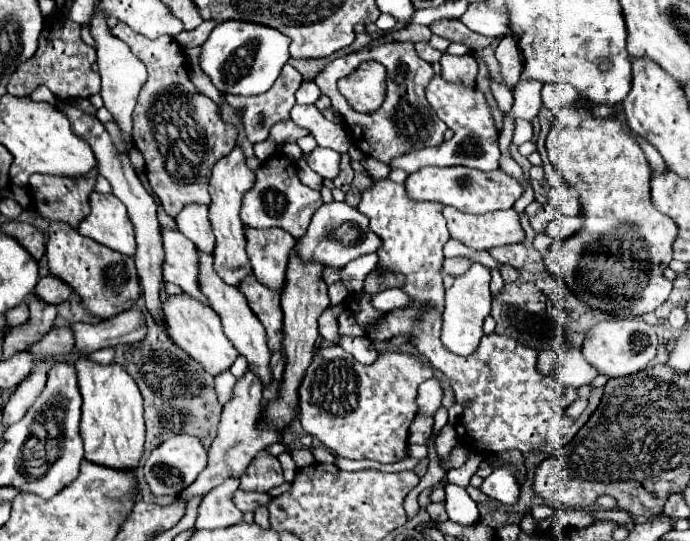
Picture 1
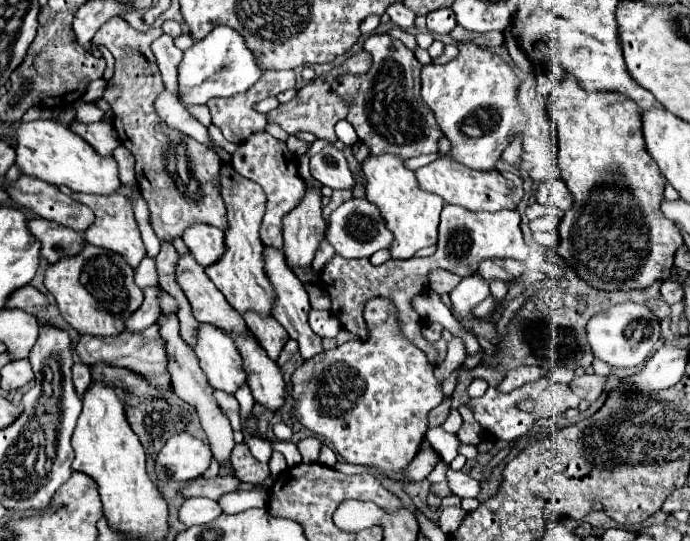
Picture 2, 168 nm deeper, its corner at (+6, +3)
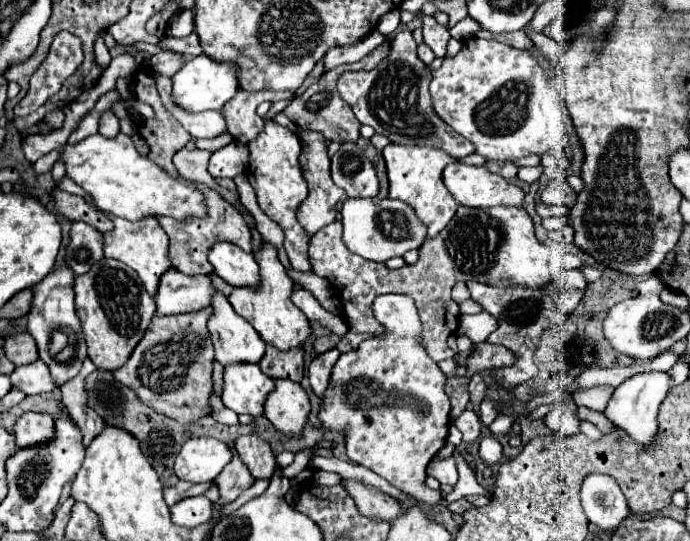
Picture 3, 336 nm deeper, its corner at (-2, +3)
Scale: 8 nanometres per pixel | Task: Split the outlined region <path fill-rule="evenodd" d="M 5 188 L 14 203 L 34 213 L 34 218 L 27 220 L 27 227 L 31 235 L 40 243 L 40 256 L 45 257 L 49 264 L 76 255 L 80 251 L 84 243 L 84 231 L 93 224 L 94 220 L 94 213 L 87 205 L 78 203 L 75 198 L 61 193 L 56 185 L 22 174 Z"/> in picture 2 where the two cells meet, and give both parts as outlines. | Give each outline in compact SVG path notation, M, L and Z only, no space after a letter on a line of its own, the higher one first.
M20 174L18 179L5 186L5 188L9 198L14 203L27 211L32 211L34 216L47 219L47 221L54 221L54 223L59 223L62 227L68 227L68 229L82 235L93 224L94 213L89 210L89 207L83 205L83 203L78 203L75 198L61 193L56 185L46 183L46 181L41 181L41 179L35 177Z
M34 216L27 220L31 235L40 243L40 256L50 263L76 255L84 243L84 236L54 221Z

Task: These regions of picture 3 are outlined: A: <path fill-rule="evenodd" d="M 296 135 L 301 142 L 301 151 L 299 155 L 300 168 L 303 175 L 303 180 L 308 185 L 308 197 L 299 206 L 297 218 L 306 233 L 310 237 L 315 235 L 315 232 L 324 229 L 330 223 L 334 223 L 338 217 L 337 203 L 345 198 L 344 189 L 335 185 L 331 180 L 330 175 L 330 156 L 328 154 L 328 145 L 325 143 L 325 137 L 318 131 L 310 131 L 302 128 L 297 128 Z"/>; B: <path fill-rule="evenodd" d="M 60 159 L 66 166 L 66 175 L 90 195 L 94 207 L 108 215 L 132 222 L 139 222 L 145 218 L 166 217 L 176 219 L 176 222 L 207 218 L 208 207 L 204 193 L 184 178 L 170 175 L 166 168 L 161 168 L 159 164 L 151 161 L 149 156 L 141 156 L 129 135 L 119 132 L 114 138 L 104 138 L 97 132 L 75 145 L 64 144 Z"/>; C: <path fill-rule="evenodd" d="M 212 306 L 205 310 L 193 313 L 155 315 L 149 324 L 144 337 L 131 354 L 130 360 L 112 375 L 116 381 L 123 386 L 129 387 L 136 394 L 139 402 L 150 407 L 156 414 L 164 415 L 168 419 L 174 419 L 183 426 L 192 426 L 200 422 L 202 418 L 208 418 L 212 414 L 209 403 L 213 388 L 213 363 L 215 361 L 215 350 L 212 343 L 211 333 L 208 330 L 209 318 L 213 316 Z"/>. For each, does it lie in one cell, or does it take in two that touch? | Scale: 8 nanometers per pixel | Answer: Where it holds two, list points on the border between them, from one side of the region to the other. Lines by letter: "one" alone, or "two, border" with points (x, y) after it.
A: one
B: one
C: one

